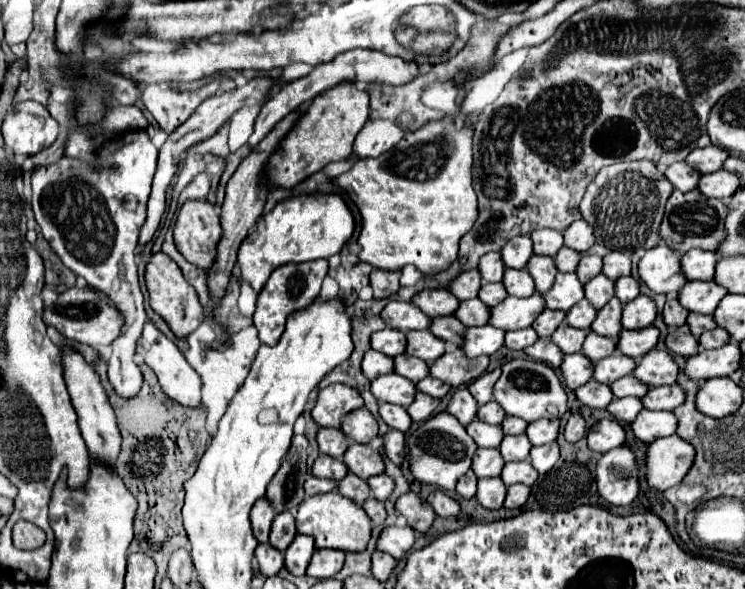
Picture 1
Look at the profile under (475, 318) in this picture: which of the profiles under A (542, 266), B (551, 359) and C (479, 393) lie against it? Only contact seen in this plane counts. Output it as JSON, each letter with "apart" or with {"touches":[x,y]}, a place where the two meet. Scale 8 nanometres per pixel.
{"A":"apart","B":"apart","C":"apart"}

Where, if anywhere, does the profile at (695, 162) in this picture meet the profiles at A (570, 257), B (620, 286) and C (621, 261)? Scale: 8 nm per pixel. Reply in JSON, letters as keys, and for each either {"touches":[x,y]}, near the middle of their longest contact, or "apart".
{"A":"apart","B":"apart","C":"apart"}

